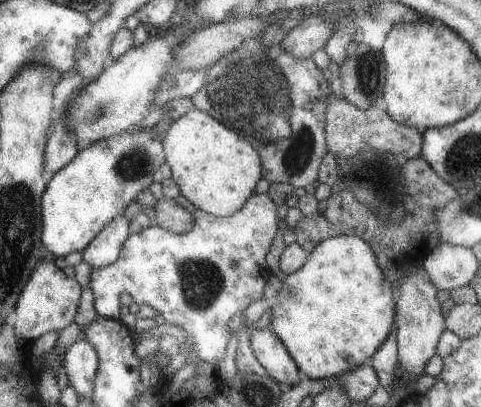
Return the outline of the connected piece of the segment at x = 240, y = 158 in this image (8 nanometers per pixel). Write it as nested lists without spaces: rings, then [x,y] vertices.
[[[194,110],[192,113],[189,113],[186,117],[179,119],[175,122],[165,135],[164,139],[164,149],[168,157],[167,163],[172,167],[173,178],[177,181],[180,186],[182,195],[187,198],[194,204],[198,209],[205,211],[206,213],[215,215],[215,216],[233,216],[236,215],[247,203],[249,199],[253,198],[253,195],[256,195],[257,185],[261,183],[261,180],[264,179],[264,161],[260,152],[258,151],[259,144],[253,141],[251,138],[241,135],[238,132],[235,132],[231,128],[227,128],[224,124],[221,124],[214,116],[211,116],[208,112],[202,110]]]

